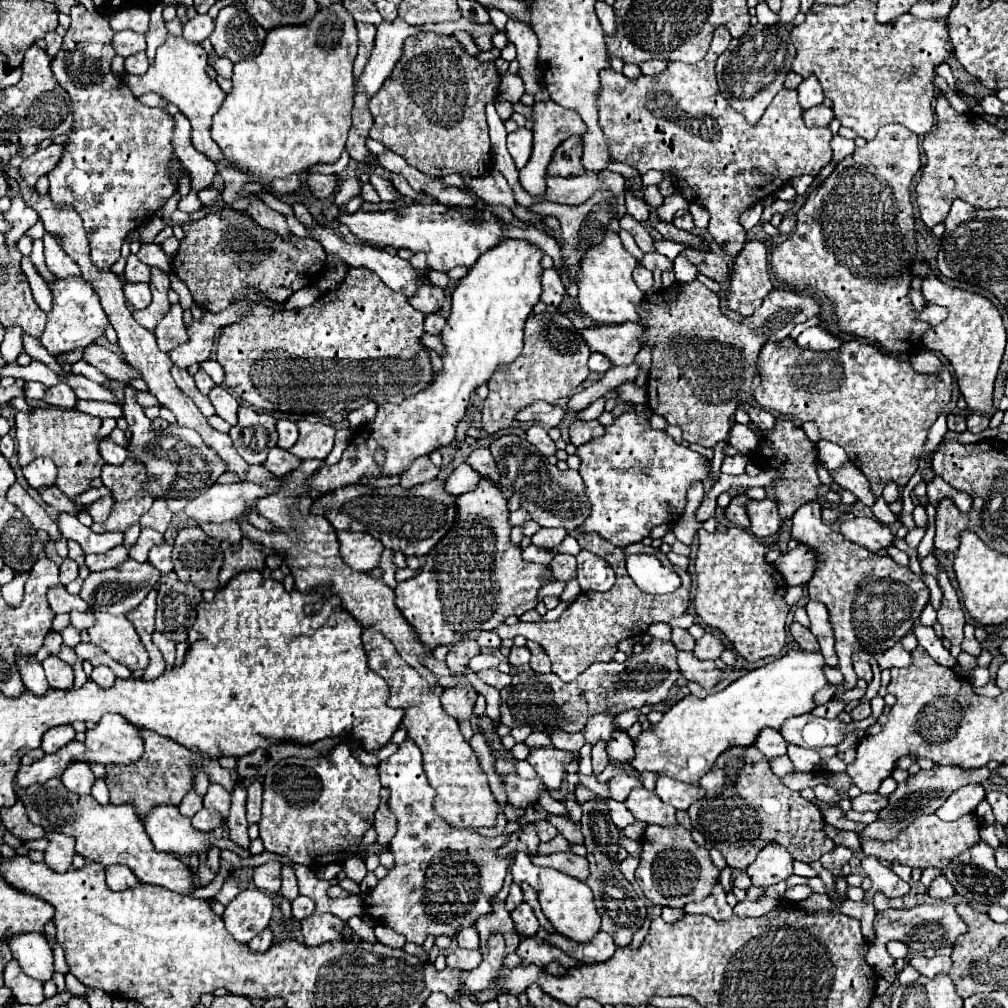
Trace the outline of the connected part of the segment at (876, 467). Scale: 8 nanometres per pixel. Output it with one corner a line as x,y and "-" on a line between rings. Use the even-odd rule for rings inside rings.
792,338
772,340
762,346
756,368
762,378
754,392
756,402
774,414
786,414
798,420
814,420
818,424
820,436
842,446
850,460
868,476
876,496
882,494
886,482
894,480
898,486
906,486
906,482
914,476
928,430
940,416
942,408
950,402
952,394
952,378
946,366
942,366
940,376
920,374
910,362
904,362
892,354
886,354
878,346
858,340
846,340
838,350
830,352
804,350

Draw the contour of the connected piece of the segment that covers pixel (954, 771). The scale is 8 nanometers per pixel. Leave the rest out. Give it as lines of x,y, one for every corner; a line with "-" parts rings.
932,766
930,770
920,770
918,774
908,776
906,782
898,784
896,792
890,794
890,806
880,810
880,820
872,822
862,834
866,838
878,838
878,840
892,840
900,830
904,830
912,820
916,820
922,814
932,814
940,808
942,802
948,800
950,794
954,794
960,786
968,786
968,784
976,784
976,782
984,782
990,778
990,770
986,766
982,768
958,768
958,766

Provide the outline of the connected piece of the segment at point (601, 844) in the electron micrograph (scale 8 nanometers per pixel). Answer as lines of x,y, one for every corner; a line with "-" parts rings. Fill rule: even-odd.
592,798
584,802
580,824
582,824
582,834
584,834
584,846
588,850
586,858
590,862
590,876
586,884
594,892
594,902
602,918
602,930
614,938
616,946
628,946
632,942
634,932
642,928
642,922
646,918
646,902
636,894
634,886
622,876
620,864
614,862
616,852
618,852
618,828
608,818
606,802
600,798

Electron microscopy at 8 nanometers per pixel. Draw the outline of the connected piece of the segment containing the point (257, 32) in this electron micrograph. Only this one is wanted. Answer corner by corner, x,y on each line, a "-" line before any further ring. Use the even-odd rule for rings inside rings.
230,4
220,10
210,42
216,56
240,62
260,54
266,34
268,32
242,6

